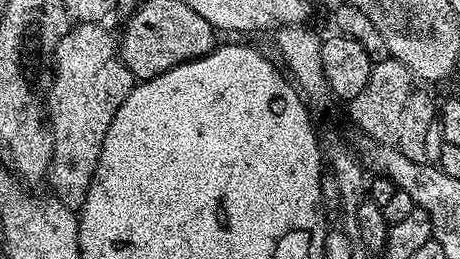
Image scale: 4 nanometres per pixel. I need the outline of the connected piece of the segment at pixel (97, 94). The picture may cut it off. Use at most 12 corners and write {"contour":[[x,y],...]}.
{"contour":[[115,36],[54,50],[48,187],[82,210],[108,125],[136,86]]}

